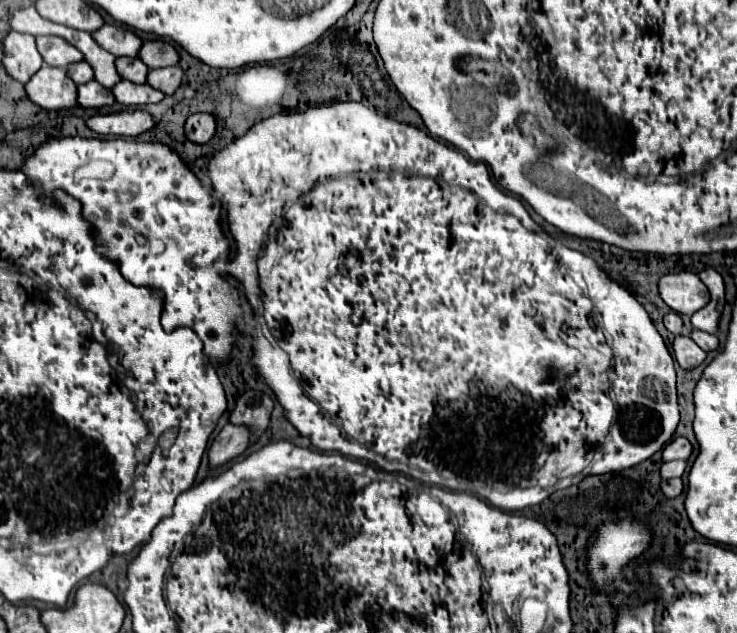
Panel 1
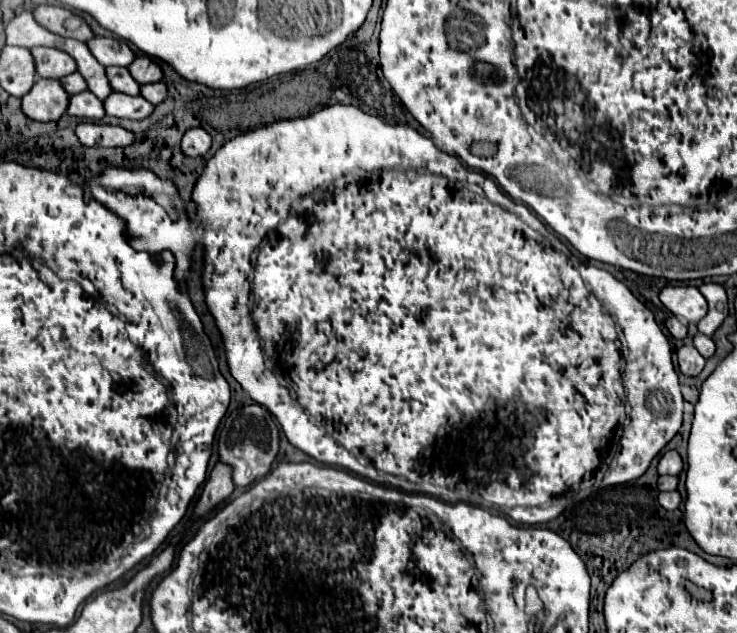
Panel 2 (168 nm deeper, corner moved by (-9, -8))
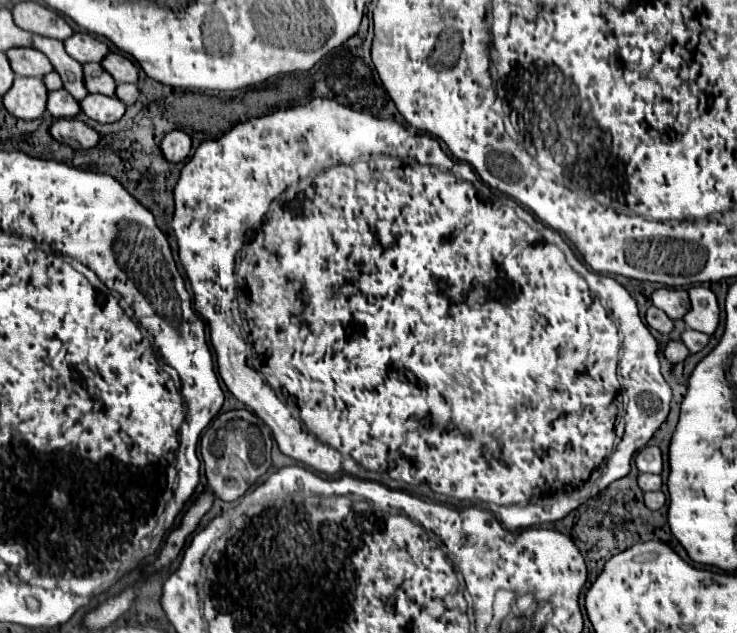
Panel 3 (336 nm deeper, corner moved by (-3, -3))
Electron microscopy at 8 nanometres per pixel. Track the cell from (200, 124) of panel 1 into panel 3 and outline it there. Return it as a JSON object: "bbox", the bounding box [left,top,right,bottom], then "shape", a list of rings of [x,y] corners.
{"bbox":[160,130,192,162],"shape":[[[172,130],[164,136],[160,148],[162,148],[162,154],[166,160],[182,162],[190,154],[192,138],[184,130]]]}

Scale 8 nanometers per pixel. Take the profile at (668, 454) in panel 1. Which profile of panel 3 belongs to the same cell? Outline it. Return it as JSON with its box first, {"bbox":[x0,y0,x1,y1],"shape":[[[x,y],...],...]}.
{"bbox":[636,446,662,474],"shape":[[[646,446],[638,452],[636,458],[636,468],[640,472],[652,472],[652,474],[660,474],[662,472],[662,452],[658,446]]]}

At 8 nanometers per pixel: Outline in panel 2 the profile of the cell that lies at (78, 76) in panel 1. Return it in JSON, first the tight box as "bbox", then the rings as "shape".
{"bbox":[60,73,86,95],"shape":[[[70,73],[70,75],[62,77],[62,79],[60,79],[60,85],[64,87],[64,91],[66,91],[68,95],[74,95],[74,93],[82,93],[82,91],[86,91],[86,85],[84,85],[84,81],[80,79],[78,73]]]}

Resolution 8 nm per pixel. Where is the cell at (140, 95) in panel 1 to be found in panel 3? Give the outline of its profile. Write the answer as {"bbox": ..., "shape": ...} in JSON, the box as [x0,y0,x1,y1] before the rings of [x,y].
{"bbox":[80,94,126,122],"shape":[[[88,94],[80,102],[80,108],[86,116],[90,116],[96,122],[118,122],[126,112],[126,106],[122,106],[122,100],[108,98],[102,94]]]}

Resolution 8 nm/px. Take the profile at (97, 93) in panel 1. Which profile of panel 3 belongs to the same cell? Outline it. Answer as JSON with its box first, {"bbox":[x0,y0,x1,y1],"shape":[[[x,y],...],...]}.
{"bbox":[46,88,80,118],"shape":[[[64,88],[48,94],[46,108],[54,118],[74,118],[80,114],[80,102],[74,100],[74,96],[70,96]]]}

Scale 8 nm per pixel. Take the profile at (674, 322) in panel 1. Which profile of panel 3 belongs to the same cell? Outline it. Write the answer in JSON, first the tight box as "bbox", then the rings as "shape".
{"bbox":[646,306,674,334],"shape":[[[650,306],[650,308],[648,308],[648,312],[646,312],[646,322],[648,322],[654,330],[658,330],[660,334],[670,334],[672,328],[674,328],[674,322],[672,322],[660,308],[656,308],[656,306]]]}

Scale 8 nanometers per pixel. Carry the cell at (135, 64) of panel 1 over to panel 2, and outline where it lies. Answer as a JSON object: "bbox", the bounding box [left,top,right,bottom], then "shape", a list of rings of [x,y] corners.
{"bbox":[106,67,140,95],"shape":[[[108,67],[106,77],[108,77],[112,91],[124,93],[124,95],[138,95],[138,91],[140,91],[140,85],[136,85],[136,81],[132,81],[132,75],[124,67]]]}

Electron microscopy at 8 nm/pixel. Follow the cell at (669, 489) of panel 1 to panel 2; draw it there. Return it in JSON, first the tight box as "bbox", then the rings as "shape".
{"bbox":[658,491,680,511],"shape":[[[670,491],[670,493],[660,493],[658,495],[658,503],[666,509],[666,511],[674,511],[680,505],[680,493],[678,491]]]}

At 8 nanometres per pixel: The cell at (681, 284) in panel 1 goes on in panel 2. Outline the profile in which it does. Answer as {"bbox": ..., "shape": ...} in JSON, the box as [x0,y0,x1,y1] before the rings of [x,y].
{"bbox":[660,285,706,323],"shape":[[[668,285],[660,291],[664,307],[682,323],[698,323],[706,313],[706,299],[692,285]]]}

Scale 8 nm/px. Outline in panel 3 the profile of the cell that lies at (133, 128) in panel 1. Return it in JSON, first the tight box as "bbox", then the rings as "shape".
{"bbox":[50,118,102,148],"shape":[[[76,118],[56,120],[50,126],[50,134],[54,140],[58,140],[62,144],[70,144],[72,148],[92,148],[102,138],[94,128],[90,128],[88,124],[84,124],[82,120],[76,120]]]}

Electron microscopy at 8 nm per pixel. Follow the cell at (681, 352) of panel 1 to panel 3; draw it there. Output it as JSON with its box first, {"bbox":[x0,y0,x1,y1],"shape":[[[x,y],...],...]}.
{"bbox":[664,340,690,364],"shape":[[[670,340],[668,346],[666,346],[666,350],[664,350],[664,356],[666,356],[672,364],[684,362],[684,360],[688,358],[688,354],[690,354],[690,350],[686,350],[680,340]]]}

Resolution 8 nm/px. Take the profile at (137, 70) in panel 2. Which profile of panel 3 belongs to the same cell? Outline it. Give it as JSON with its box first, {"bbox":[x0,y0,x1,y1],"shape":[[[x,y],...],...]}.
{"bbox":[102,52,138,82],"shape":[[[110,52],[102,66],[114,76],[116,82],[138,82],[138,66],[120,52]]]}

